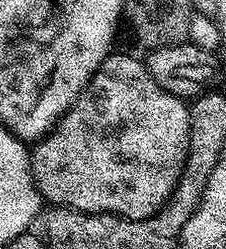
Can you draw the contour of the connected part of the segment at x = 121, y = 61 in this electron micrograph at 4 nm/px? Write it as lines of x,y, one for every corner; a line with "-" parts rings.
117,53
103,60
73,107
32,147
33,179
42,199
53,206
143,220
164,208
181,178
189,147
189,106
186,99
159,88
140,57

